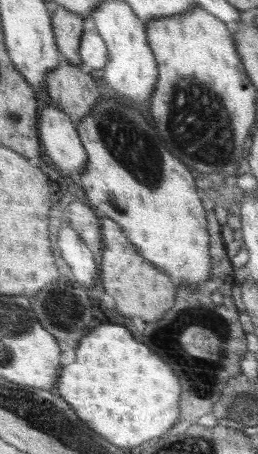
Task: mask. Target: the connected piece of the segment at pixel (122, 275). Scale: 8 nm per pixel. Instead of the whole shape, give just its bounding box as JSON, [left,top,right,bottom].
[100,217,177,322]

